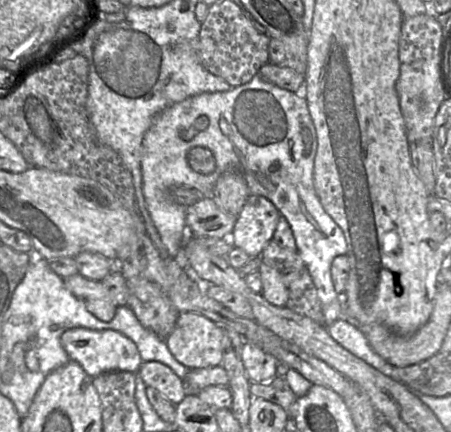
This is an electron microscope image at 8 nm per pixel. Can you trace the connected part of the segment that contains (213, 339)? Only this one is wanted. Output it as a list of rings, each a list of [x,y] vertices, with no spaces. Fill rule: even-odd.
[[[181,312],[165,342],[175,359],[189,369],[222,364],[223,327],[199,313]]]

